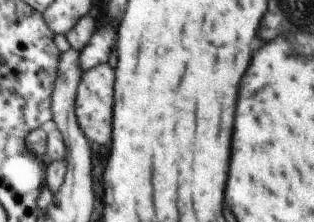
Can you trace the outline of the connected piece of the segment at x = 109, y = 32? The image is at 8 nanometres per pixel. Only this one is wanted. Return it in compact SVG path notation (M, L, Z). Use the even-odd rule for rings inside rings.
M105 19L105 26L96 28L88 45L79 53L79 68L82 73L95 68L99 63L108 61L110 50L115 46L114 38L116 38L114 28L110 28L109 19Z

